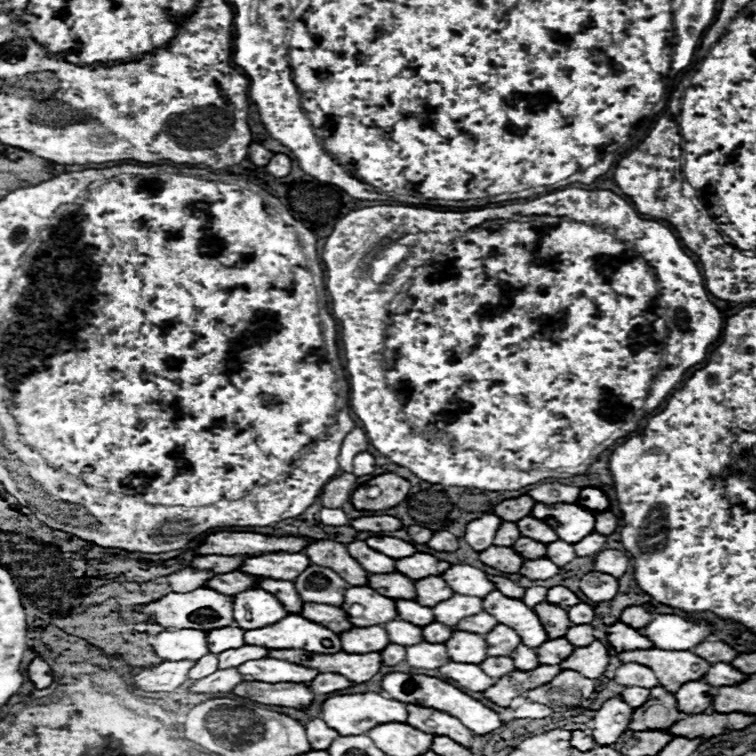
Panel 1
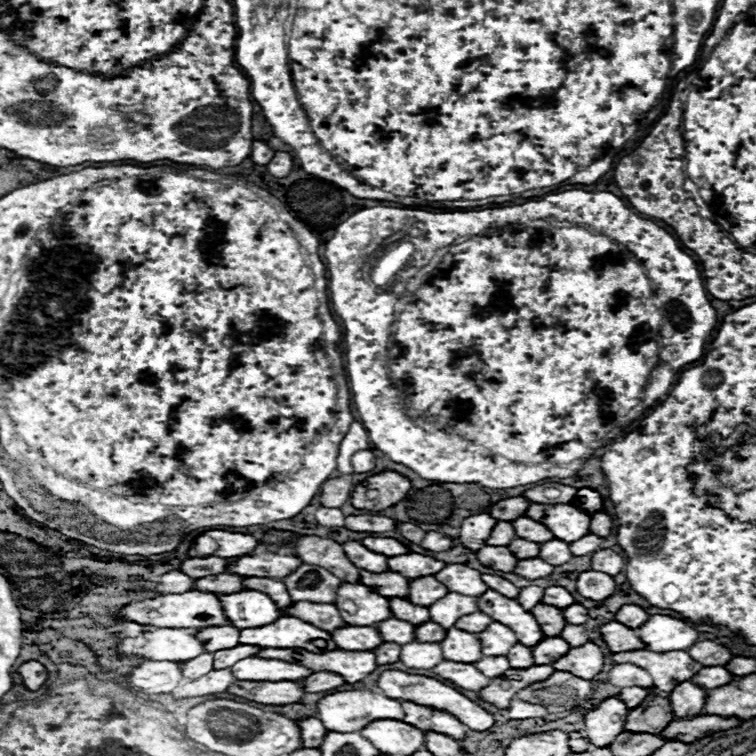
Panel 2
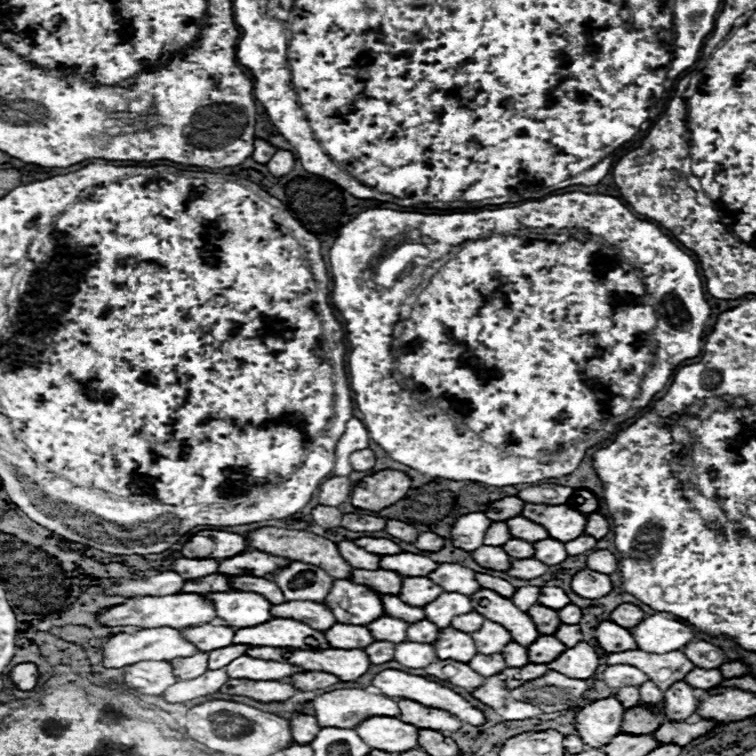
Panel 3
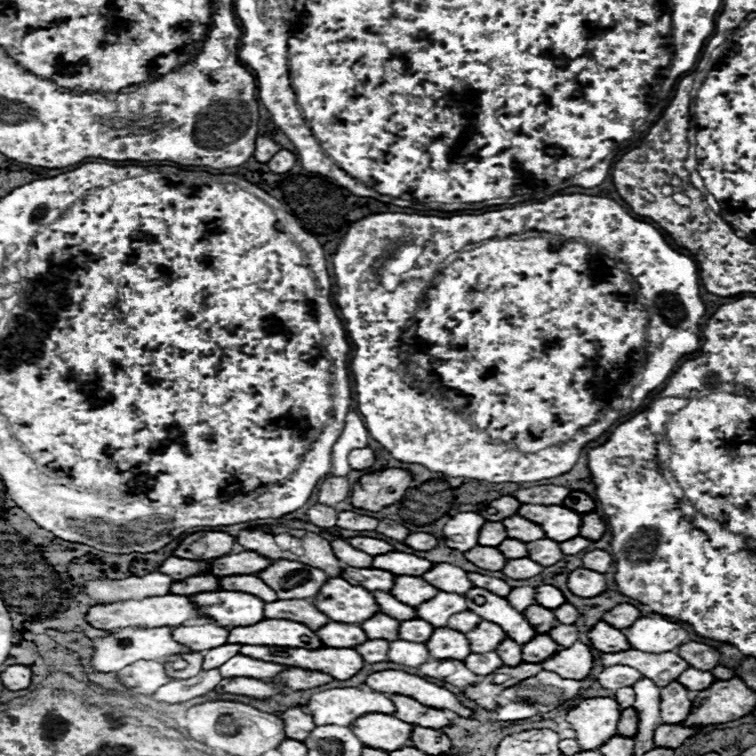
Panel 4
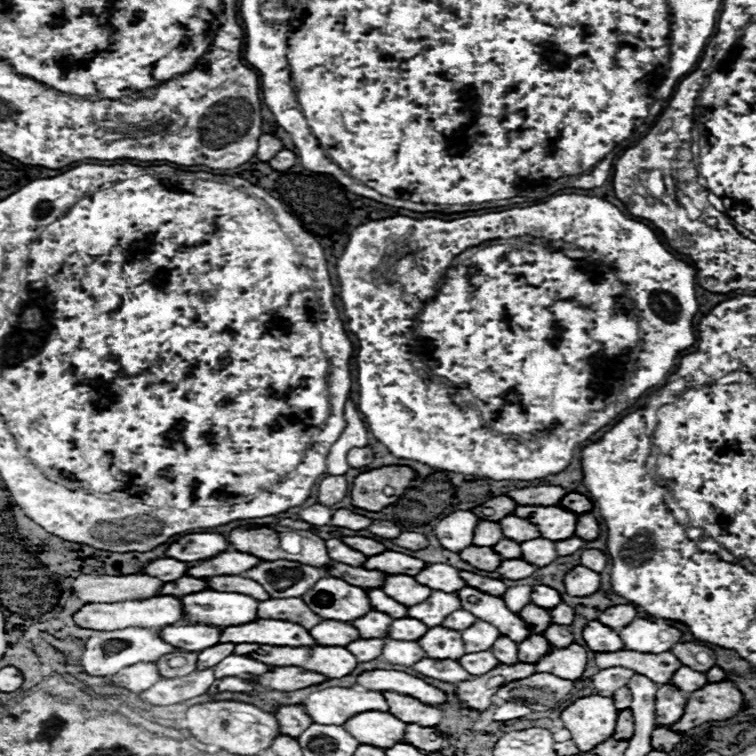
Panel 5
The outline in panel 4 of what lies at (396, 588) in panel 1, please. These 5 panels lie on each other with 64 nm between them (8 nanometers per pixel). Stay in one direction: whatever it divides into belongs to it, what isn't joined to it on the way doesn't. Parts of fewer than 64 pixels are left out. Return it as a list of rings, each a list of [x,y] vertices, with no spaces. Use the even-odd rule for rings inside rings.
[[[346,566],[342,576],[350,584],[360,584],[360,586],[368,588],[370,592],[376,592],[376,590],[390,592],[394,588],[394,582],[396,582],[396,576],[392,572],[378,570],[378,568],[352,568],[352,566]]]

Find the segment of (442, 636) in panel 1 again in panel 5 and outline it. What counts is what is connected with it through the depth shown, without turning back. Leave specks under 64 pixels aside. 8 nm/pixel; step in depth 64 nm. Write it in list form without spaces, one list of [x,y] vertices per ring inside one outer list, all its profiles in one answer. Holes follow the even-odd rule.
[[[398,618],[390,626],[388,638],[394,640],[418,641],[428,632],[428,626],[416,618]]]

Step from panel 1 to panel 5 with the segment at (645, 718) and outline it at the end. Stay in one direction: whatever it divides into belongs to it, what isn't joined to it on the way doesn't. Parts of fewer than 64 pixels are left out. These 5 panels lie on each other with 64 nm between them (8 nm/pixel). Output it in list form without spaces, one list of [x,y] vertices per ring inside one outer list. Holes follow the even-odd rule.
[[[630,710],[620,712],[618,722],[616,722],[616,740],[630,740],[634,732],[634,718]]]

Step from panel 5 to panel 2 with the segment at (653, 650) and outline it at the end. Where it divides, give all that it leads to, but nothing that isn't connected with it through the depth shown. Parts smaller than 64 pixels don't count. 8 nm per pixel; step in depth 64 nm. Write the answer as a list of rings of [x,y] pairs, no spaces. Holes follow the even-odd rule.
[[[654,614],[640,628],[634,630],[646,644],[648,650],[672,652],[686,650],[700,640],[700,632],[688,622],[672,616]]]

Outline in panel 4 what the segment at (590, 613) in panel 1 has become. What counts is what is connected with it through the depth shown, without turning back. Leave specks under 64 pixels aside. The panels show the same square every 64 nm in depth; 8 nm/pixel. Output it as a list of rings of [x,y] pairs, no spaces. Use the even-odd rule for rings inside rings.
[[[564,604],[564,608],[556,608],[556,620],[560,624],[574,624],[578,620],[578,610],[572,604]]]

